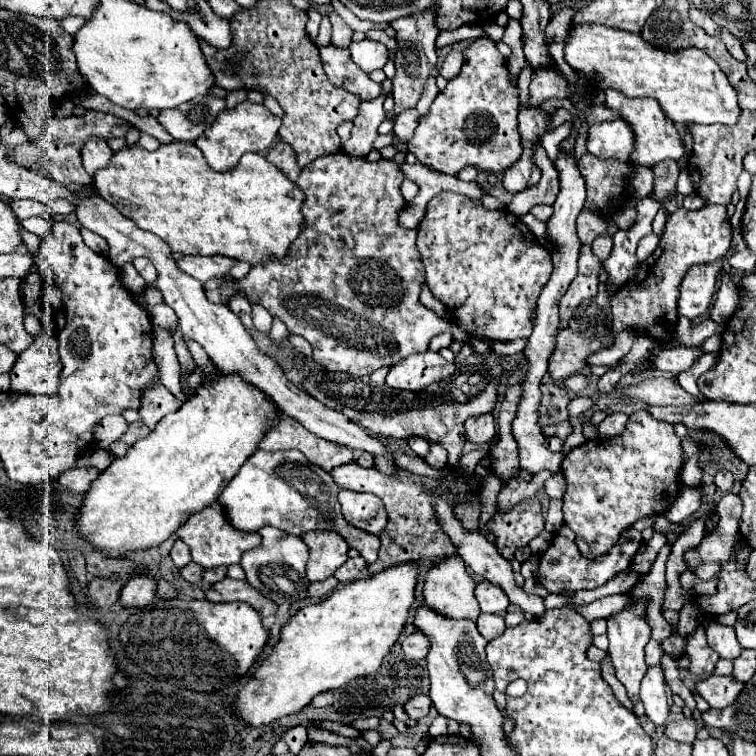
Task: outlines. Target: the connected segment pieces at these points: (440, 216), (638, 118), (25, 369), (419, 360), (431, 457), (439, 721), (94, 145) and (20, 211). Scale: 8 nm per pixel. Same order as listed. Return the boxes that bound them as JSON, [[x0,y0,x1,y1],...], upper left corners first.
[[417,192,553,342],[605,90,685,166],[11,332,61,394],[387,352,455,390],[425,444,447,468],[428,715,448,738],[81,138,113,176],[11,200,45,220]]

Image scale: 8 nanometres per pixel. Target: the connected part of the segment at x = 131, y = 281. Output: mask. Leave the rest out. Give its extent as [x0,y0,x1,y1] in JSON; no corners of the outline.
[121,262,147,296]

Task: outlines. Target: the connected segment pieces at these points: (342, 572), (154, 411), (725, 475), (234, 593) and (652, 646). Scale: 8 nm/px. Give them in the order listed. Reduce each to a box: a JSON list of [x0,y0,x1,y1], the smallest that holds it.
[[333,556,367,584],[139,384,181,431],[715,470,734,492],[205,578,277,618],[645,640,663,666]]

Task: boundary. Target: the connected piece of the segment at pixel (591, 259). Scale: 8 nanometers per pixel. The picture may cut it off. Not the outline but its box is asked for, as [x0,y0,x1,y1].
[559,244,599,330]

